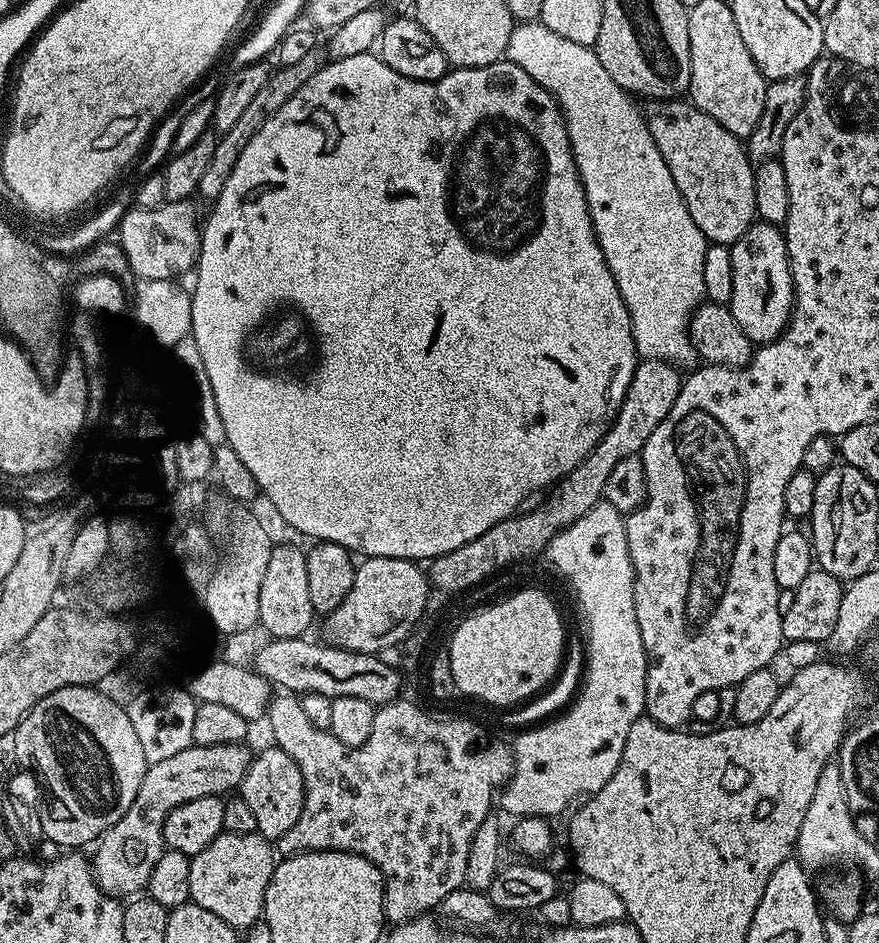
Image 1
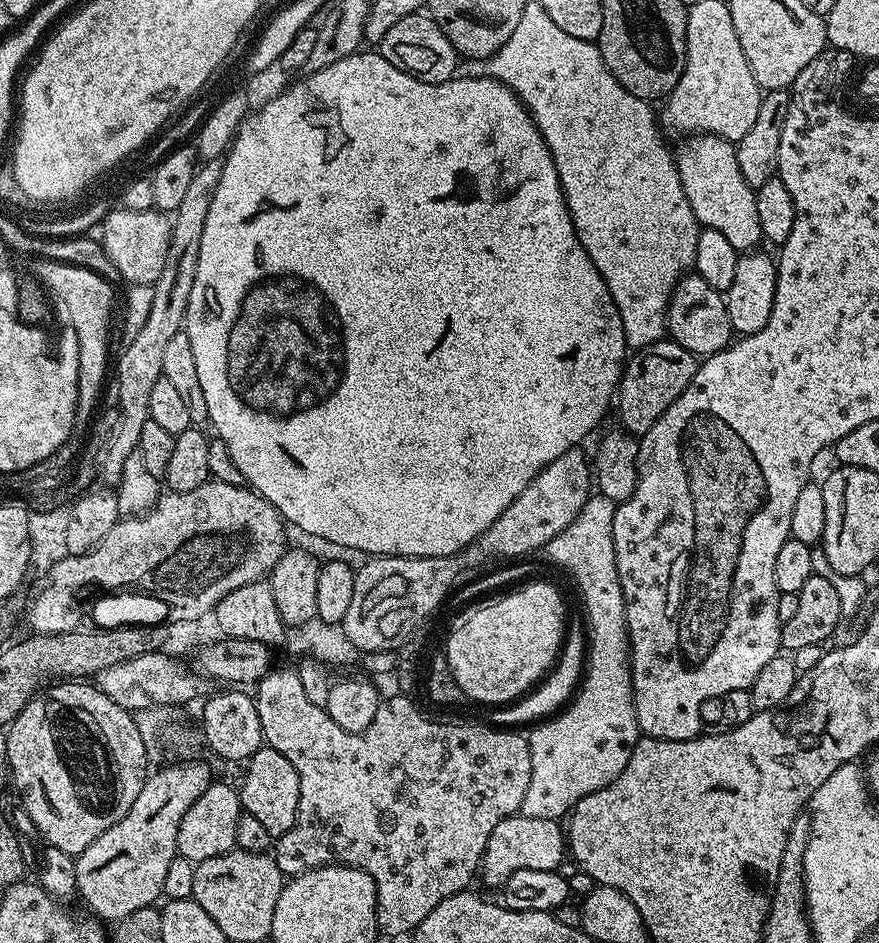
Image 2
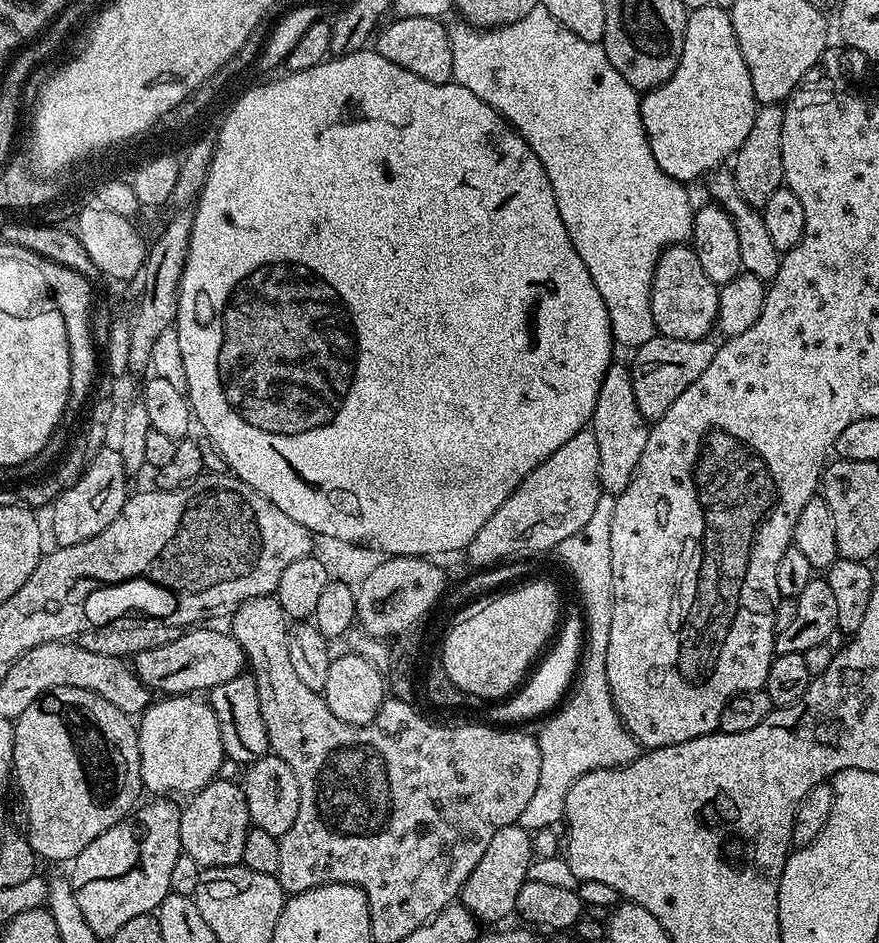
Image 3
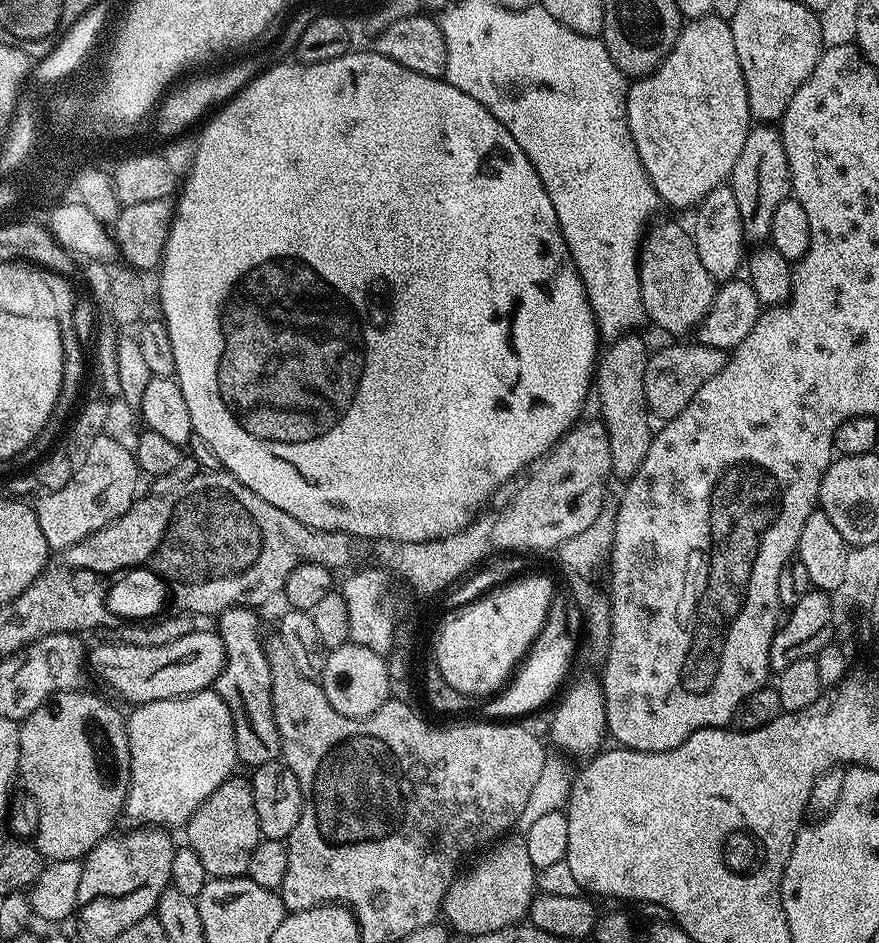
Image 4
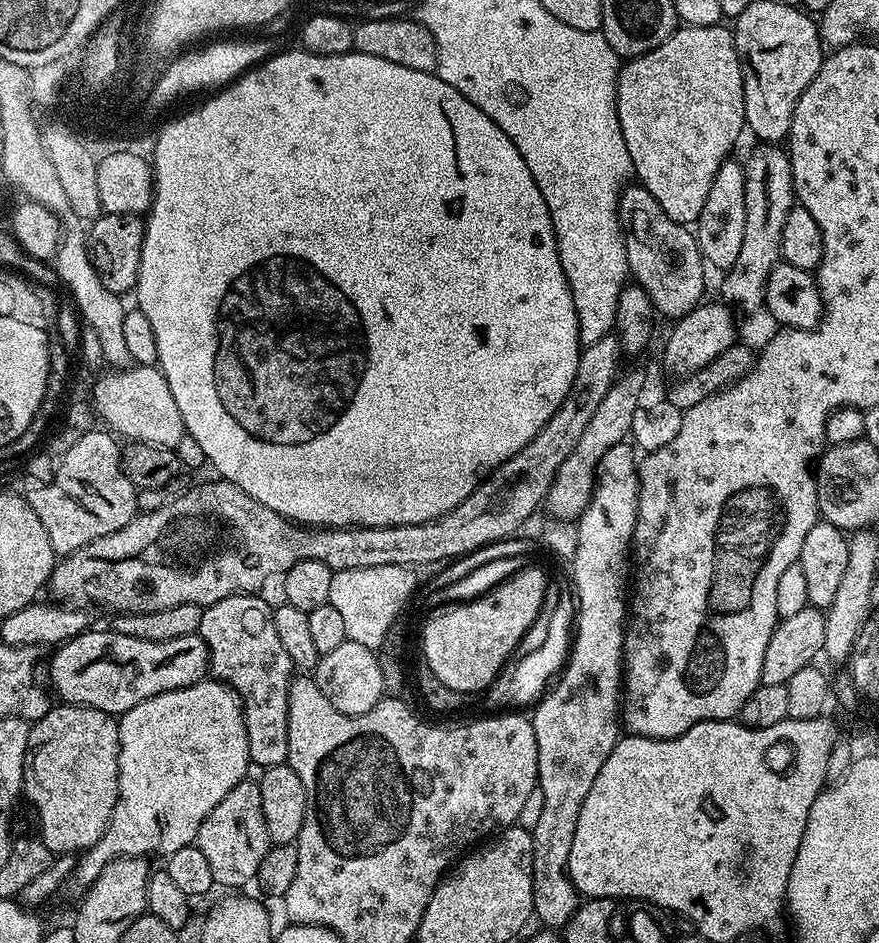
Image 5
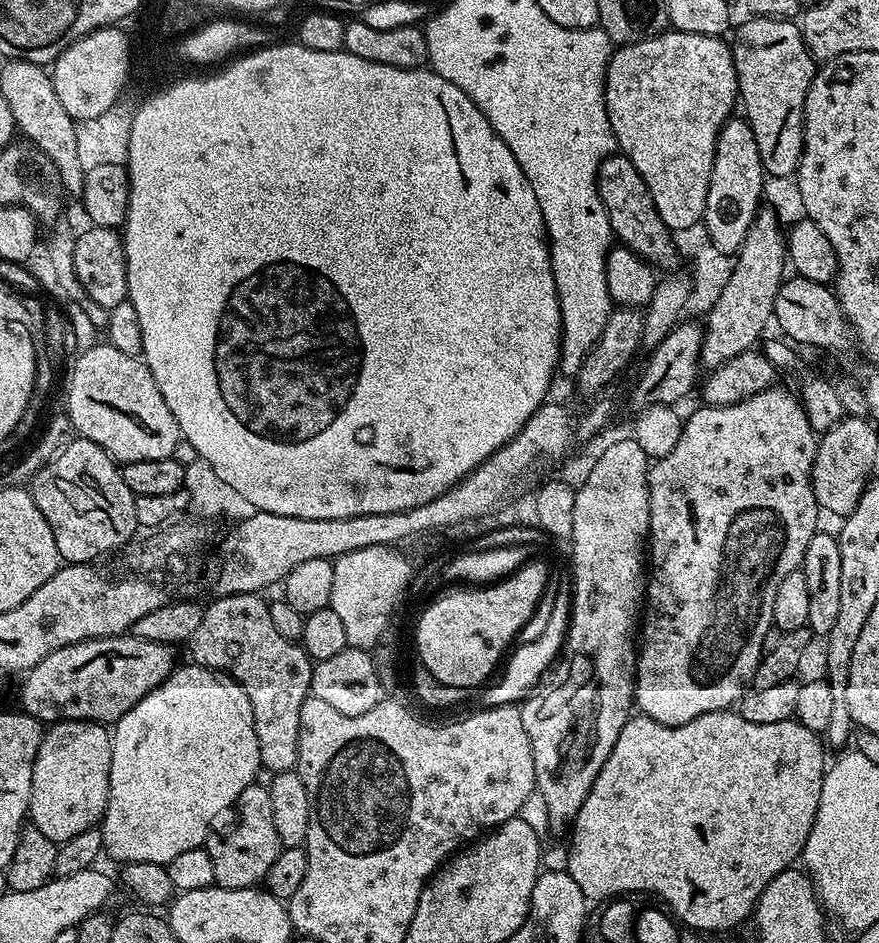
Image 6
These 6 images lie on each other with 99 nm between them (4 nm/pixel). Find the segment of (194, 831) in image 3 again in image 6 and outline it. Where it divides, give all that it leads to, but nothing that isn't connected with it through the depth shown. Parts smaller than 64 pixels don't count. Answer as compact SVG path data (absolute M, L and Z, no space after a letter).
M260 782L246 786L246 790L242 790L236 799L235 812L236 825L233 826L233 831L226 833L221 840L209 839L206 847L214 862L214 878L219 887L251 888L263 881L281 850L278 830L274 830L274 813L270 807L267 787Z

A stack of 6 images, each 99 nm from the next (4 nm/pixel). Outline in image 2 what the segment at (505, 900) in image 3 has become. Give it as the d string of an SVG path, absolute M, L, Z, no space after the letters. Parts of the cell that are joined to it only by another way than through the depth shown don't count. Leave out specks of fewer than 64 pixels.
M517 814L502 818L502 822L494 826L494 831L490 833L490 842L486 842L478 876L481 881L484 879L486 887L500 890L503 889L506 878L514 874L514 870L545 868L554 872L565 860L566 832L557 821Z

